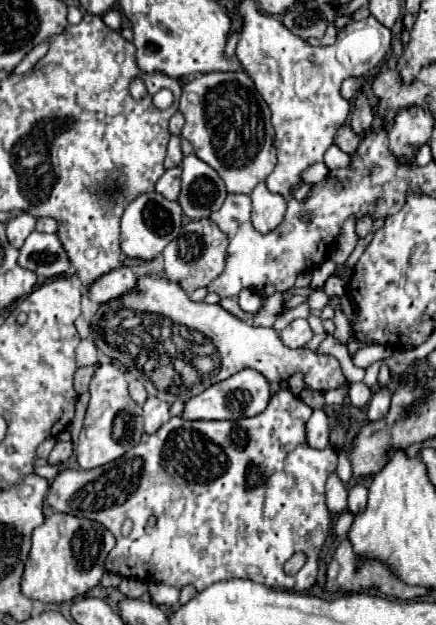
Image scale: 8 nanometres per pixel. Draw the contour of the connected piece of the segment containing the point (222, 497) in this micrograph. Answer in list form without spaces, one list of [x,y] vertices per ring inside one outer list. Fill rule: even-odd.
[[[282,389],[272,395],[264,413],[236,423],[184,421],[182,417],[172,417],[156,433],[142,435],[138,445],[108,465],[90,471],[62,469],[52,481],[46,499],[52,509],[98,521],[114,533],[116,547],[104,563],[110,573],[166,583],[176,589],[194,585],[196,591],[234,577],[250,579],[272,589],[306,591],[316,583],[318,555],[330,531],[324,483],[328,473],[336,471],[338,463],[334,447],[316,451],[306,445],[304,425],[310,415],[312,409],[308,405],[290,389]],[[292,467],[300,467],[300,471],[292,473]],[[294,553],[304,553],[306,565],[294,577],[288,577],[282,567]]]

